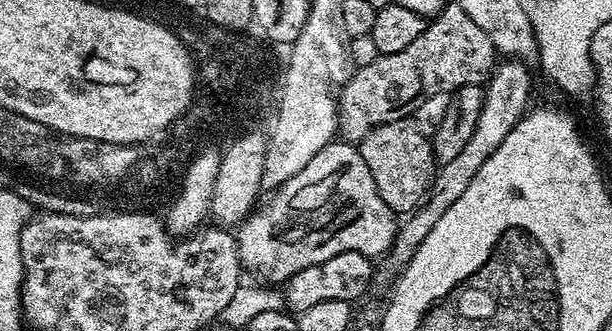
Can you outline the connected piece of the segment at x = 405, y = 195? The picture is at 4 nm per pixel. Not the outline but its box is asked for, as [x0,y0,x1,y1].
[358,120,438,216]

